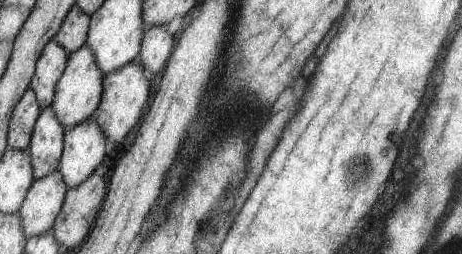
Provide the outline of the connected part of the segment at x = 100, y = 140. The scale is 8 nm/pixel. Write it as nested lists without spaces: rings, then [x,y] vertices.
[[[94,117],[85,118],[65,134],[64,157],[58,170],[69,188],[83,183],[105,159],[107,136]]]

